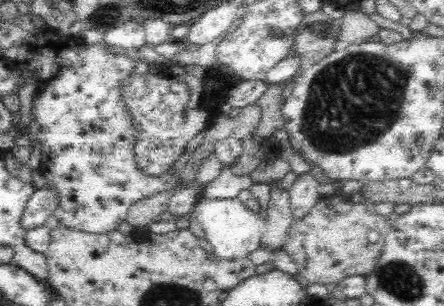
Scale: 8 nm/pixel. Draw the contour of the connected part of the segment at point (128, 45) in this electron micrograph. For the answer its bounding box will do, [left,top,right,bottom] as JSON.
[102,20,146,51]

